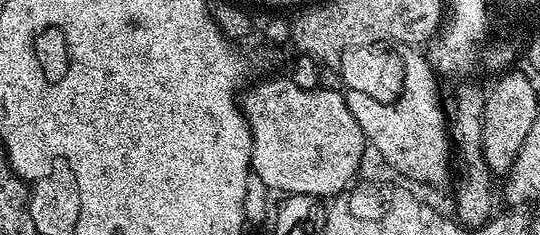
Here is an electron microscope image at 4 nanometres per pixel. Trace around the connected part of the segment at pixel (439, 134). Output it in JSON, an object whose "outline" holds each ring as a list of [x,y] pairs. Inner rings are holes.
{"outline":[[[417,51],[410,53],[413,54],[409,57],[409,65],[407,61],[409,82],[405,90],[400,90],[399,99],[385,104],[360,91],[348,90],[345,102],[351,115],[355,115],[355,123],[359,123],[372,152],[374,149],[395,172],[425,185],[441,185],[448,179],[449,171],[451,175],[451,140],[443,93],[441,97],[437,90],[438,78],[428,56],[421,54],[420,57]]]}

